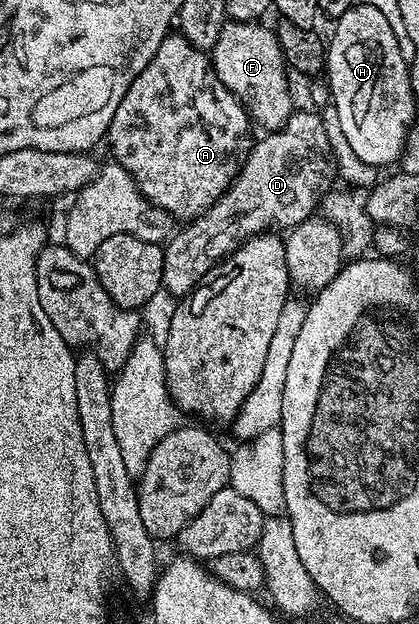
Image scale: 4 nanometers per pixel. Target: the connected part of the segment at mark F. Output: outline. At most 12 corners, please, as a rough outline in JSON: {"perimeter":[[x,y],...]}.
{"perimeter":[[225,21],[210,57],[261,131],[294,112],[275,29]]}

